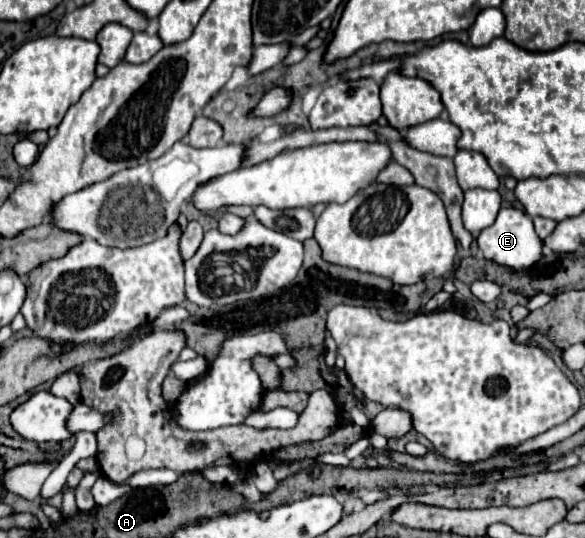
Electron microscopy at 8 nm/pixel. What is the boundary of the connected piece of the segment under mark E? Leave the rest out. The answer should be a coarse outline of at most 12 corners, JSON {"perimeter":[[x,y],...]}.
{"perimeter":[[502,208],[480,232],[488,260],[526,270],[542,258],[530,216]]}

